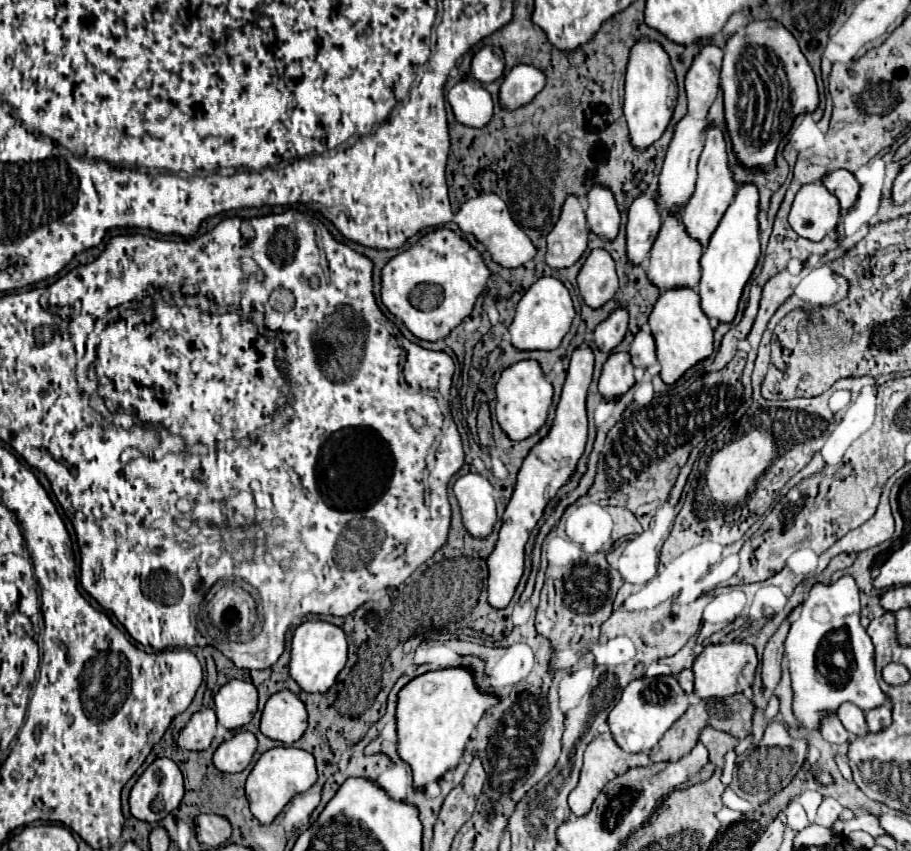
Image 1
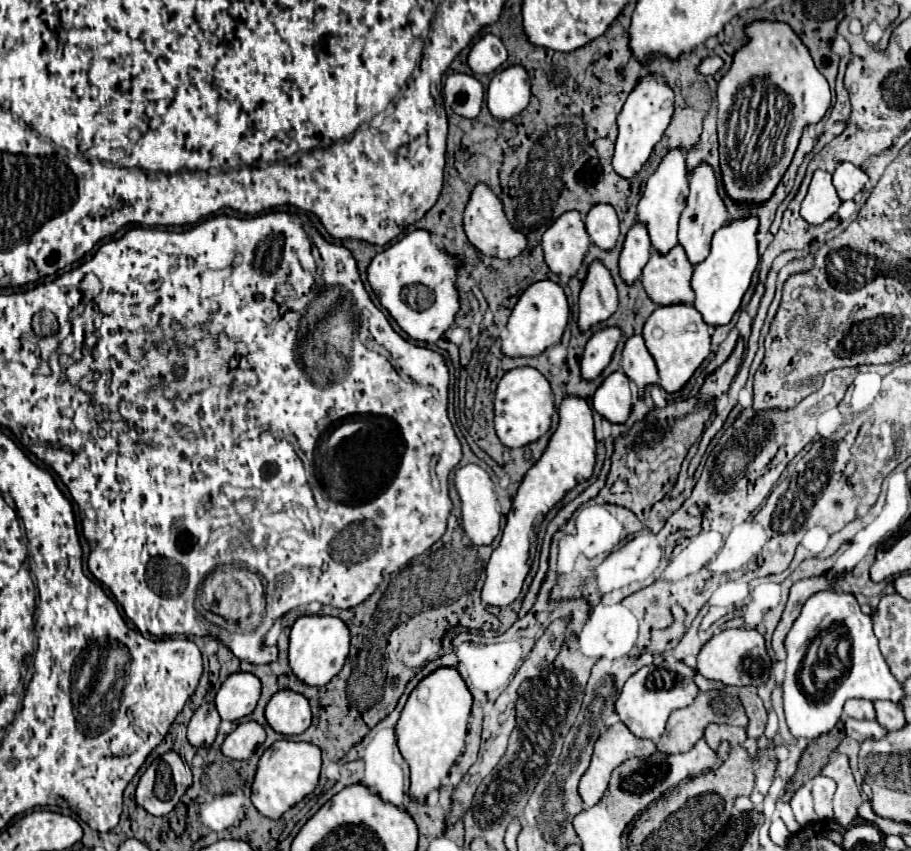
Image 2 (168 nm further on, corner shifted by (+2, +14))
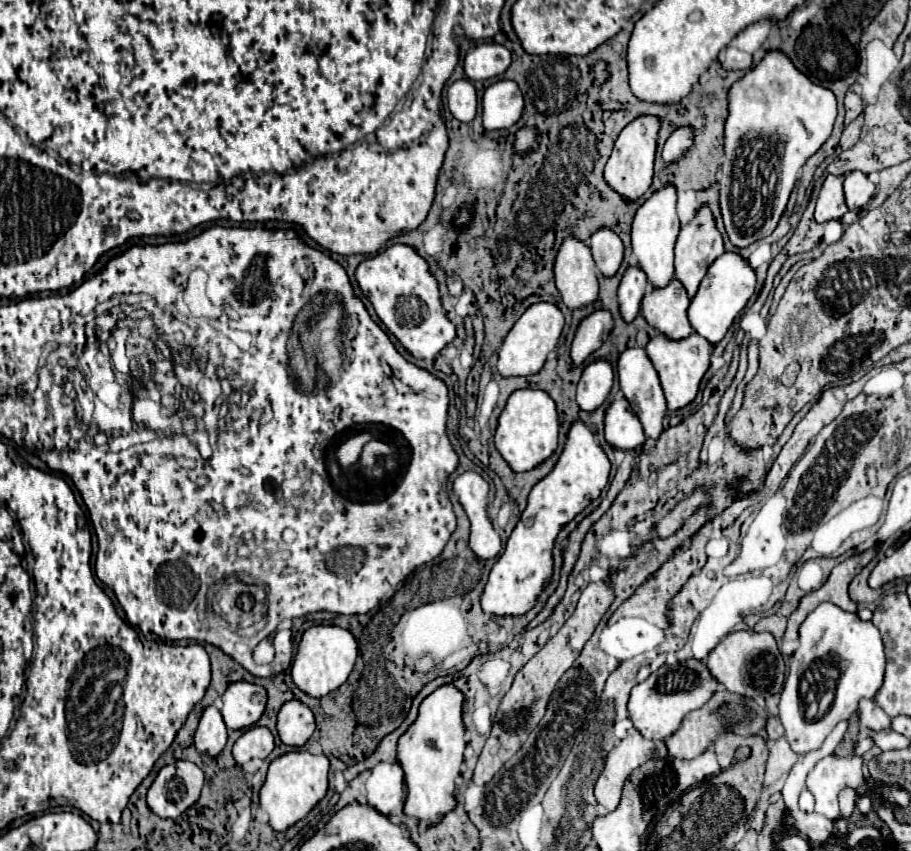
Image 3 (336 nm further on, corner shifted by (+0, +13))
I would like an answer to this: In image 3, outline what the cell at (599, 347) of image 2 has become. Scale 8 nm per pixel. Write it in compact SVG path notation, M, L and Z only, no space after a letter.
M605 357L585 365L581 381L577 385L579 407L585 411L597 409L607 399L611 385L613 385L613 369Z

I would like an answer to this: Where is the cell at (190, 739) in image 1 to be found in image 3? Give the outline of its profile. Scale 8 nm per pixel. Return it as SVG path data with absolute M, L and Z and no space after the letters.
M211 705L201 715L199 727L195 731L195 747L197 751L207 753L209 757L215 757L221 753L225 743L227 743L227 727L223 723L219 709Z

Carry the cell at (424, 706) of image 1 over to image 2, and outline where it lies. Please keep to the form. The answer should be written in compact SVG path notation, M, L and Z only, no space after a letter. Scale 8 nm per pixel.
M455 668L435 670L425 680L421 680L411 692L395 726L397 746L411 768L411 800L419 800L421 796L427 796L429 792L437 790L441 786L443 776L449 774L449 768L463 752L471 704L473 696Z

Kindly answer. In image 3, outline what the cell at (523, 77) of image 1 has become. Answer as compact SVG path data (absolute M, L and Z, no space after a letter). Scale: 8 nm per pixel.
M501 79L489 85L483 93L483 127L507 129L507 123L517 123L523 115L523 95L511 79Z

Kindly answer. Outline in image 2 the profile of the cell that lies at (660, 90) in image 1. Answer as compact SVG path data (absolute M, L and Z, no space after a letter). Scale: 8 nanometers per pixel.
M647 76L643 82L637 84L637 88L629 94L621 114L619 114L619 136L615 142L615 154L611 160L611 166L617 176L621 178L633 178L643 164L649 160L655 144L661 140L665 128L669 126L669 120L673 116L673 92L667 84L659 84L655 76Z

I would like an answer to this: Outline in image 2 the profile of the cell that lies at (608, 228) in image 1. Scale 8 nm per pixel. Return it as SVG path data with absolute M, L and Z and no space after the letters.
M597 204L597 208L585 216L585 228L591 242L601 250L615 248L619 238L619 220L609 204Z

